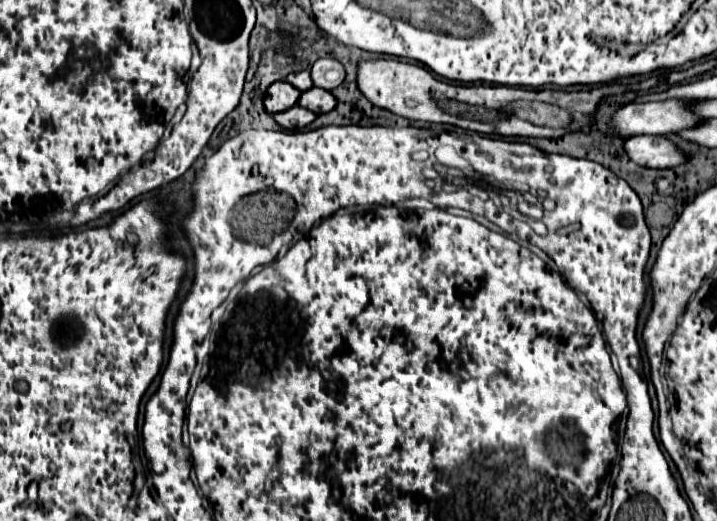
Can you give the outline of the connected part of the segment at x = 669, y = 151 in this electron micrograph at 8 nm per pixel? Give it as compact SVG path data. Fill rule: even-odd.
M662 135L630 137L624 149L628 157L642 167L674 167L688 161L688 155Z

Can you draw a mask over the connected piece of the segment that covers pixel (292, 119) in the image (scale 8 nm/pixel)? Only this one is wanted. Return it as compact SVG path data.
M294 105L292 109L288 111L282 111L282 113L276 113L274 115L276 123L284 129L304 129L306 125L310 125L314 119L316 119L316 113L300 107L300 105Z

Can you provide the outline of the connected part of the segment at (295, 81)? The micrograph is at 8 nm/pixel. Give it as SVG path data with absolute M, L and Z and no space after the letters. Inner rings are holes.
M310 71L290 73L290 75L286 77L286 81L288 81L290 85L294 85L296 89L300 89L300 91L306 91L306 89L310 89L310 87L312 87L312 77L310 77Z

